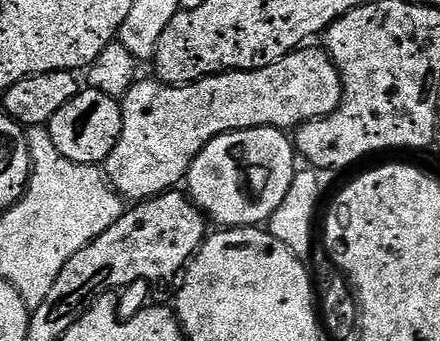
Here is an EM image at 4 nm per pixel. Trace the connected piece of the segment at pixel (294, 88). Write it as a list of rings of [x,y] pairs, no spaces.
[[[299,48],[293,50],[288,56],[284,56],[279,62],[268,64],[259,70],[236,70],[225,74],[213,74],[211,78],[202,78],[199,82],[192,82],[189,86],[167,86],[157,80],[151,82],[135,81],[133,85],[125,91],[126,95],[121,95],[120,105],[122,107],[122,131],[120,132],[120,140],[116,144],[116,148],[112,148],[112,152],[104,163],[104,173],[108,179],[109,185],[117,190],[126,200],[145,200],[155,198],[157,194],[165,194],[168,190],[173,190],[179,185],[178,181],[185,179],[190,172],[190,165],[196,160],[198,153],[212,141],[213,138],[219,138],[221,134],[230,134],[233,130],[251,130],[257,126],[271,126],[283,132],[293,131],[299,126],[317,123],[319,120],[327,118],[329,114],[333,114],[338,109],[338,105],[342,102],[342,76],[338,72],[337,66],[330,58],[329,53],[325,49],[306,50],[310,48]]]

